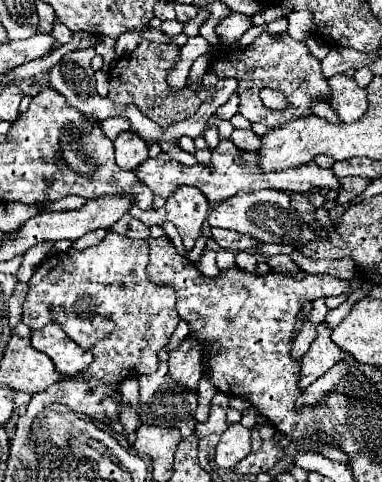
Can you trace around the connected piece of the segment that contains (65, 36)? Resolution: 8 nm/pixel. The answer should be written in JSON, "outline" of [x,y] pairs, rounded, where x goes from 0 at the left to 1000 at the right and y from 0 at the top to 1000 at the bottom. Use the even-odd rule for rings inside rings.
{"outline":[[[141,39],[141,52],[136,52],[136,73],[141,73],[141,81],[152,81],[152,98],[157,93],[168,93],[168,89],[178,89],[183,85],[183,77],[188,77],[188,64],[183,60],[173,60],[152,39]]]}

